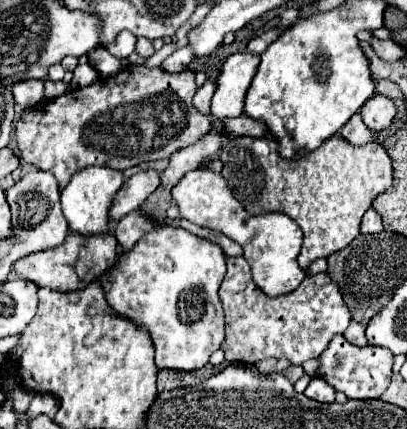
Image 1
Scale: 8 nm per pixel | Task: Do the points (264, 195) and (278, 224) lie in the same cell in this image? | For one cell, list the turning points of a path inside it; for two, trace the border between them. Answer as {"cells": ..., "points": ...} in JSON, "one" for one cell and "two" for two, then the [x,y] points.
{"cells":"two","points":[[227,182],[232,195],[251,216],[273,212],[283,213],[298,223],[303,231],[303,245],[299,258]]}

